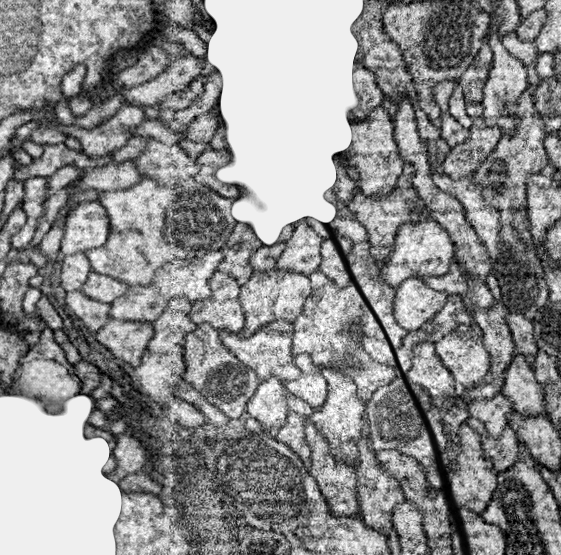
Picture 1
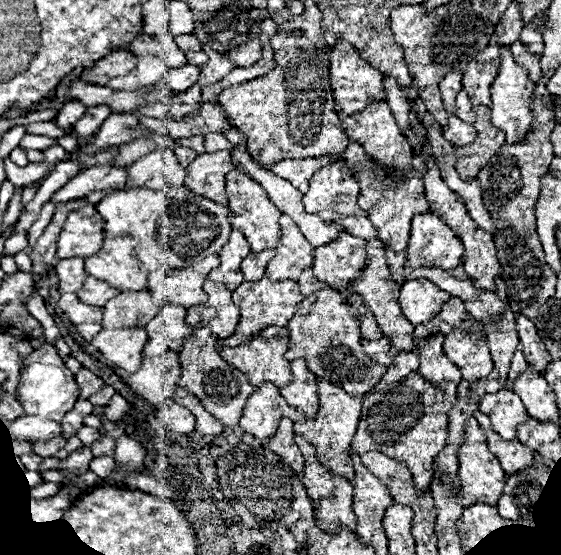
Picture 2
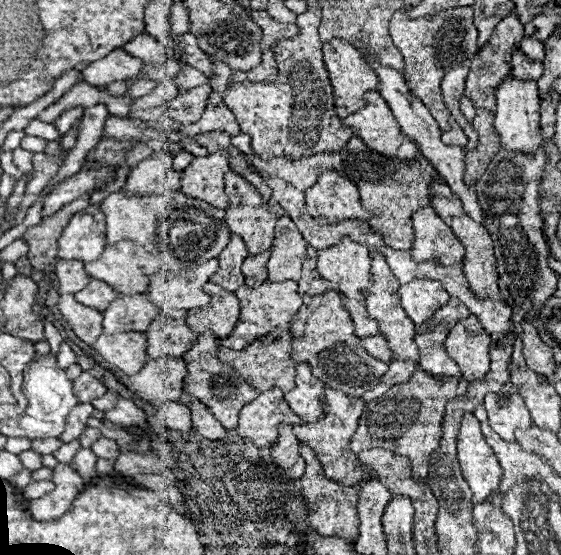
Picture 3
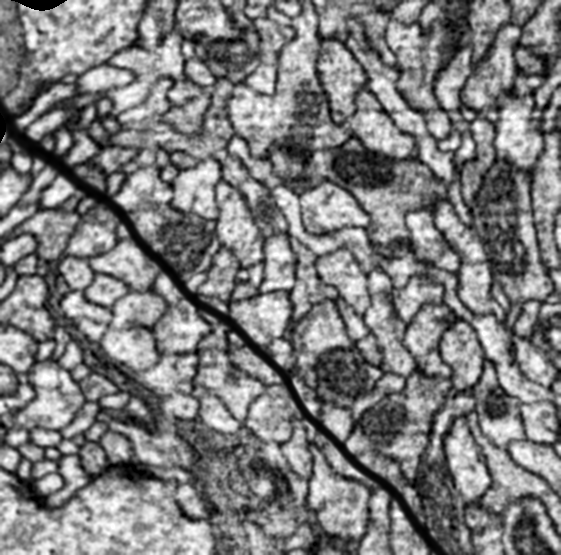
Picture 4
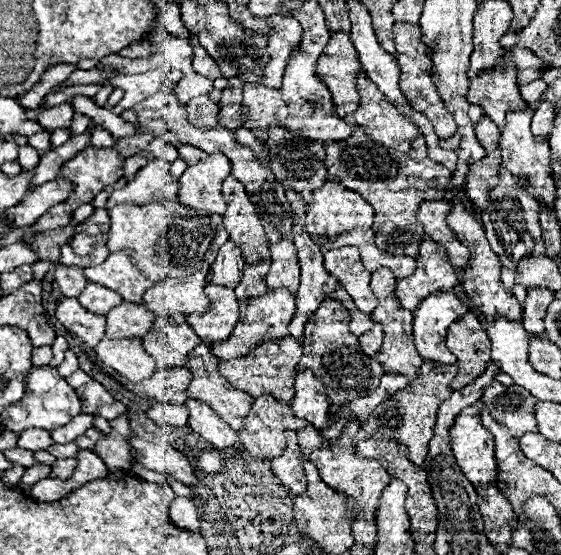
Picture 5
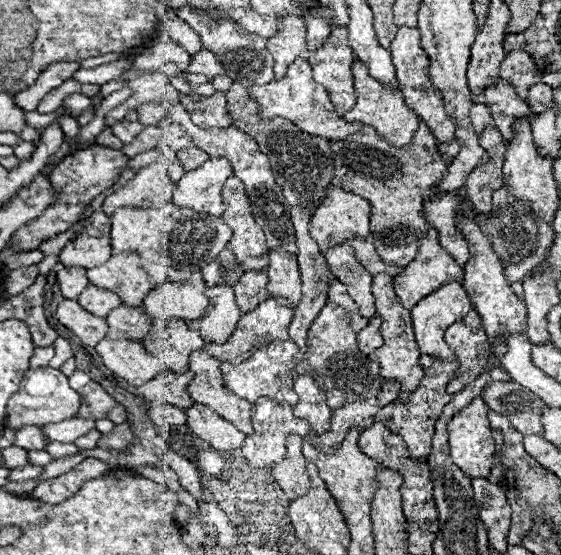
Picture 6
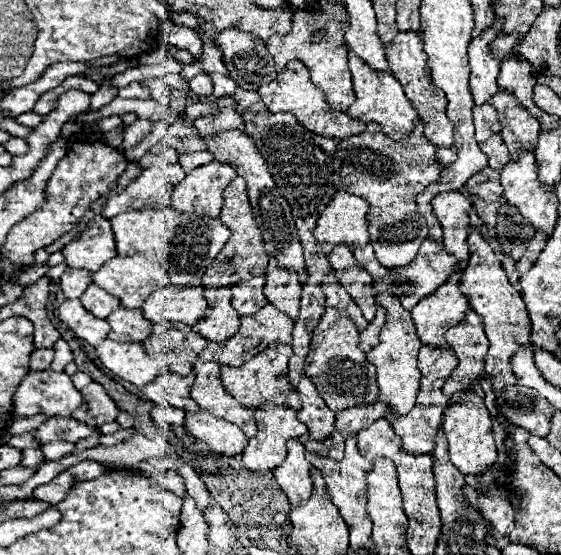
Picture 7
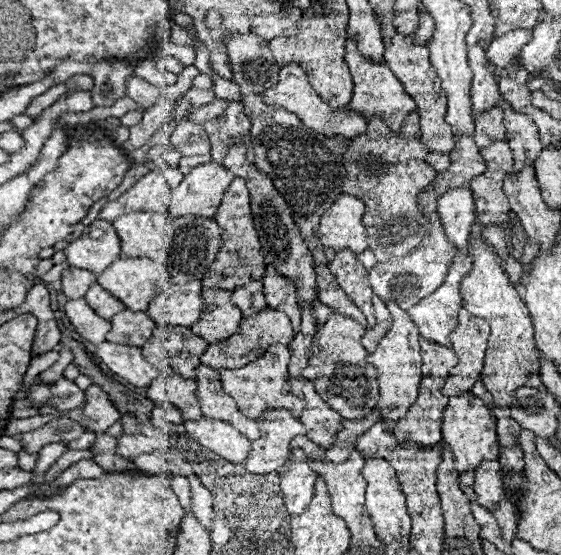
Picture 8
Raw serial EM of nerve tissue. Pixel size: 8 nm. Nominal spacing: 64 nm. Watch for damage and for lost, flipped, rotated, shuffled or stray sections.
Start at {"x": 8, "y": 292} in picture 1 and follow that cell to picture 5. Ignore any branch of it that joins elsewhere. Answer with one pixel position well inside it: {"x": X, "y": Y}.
{"x": 24, "y": 308}

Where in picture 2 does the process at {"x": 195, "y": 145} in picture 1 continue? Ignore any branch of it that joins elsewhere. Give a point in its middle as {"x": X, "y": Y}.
{"x": 185, "y": 157}

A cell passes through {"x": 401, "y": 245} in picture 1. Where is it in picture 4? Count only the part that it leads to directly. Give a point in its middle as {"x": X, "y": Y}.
{"x": 430, "y": 245}

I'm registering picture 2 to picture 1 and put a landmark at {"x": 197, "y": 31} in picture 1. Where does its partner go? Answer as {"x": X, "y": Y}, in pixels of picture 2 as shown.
{"x": 188, "y": 35}

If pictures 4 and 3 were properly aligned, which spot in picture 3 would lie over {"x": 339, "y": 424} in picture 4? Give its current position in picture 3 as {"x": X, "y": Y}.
{"x": 347, "y": 416}

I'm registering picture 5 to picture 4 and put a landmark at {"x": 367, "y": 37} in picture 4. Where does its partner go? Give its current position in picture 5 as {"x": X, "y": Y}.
{"x": 371, "y": 33}

